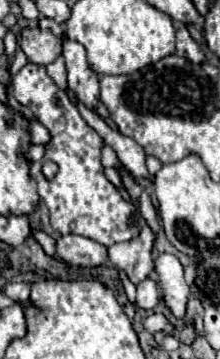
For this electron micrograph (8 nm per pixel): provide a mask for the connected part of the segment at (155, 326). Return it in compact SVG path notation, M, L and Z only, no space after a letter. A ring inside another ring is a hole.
M153 312L153 314L149 314L149 316L145 318L145 328L147 328L151 334L155 334L155 332L171 334L171 332L175 330L175 326L171 326L171 324L165 320L165 316L159 314L159 312Z

